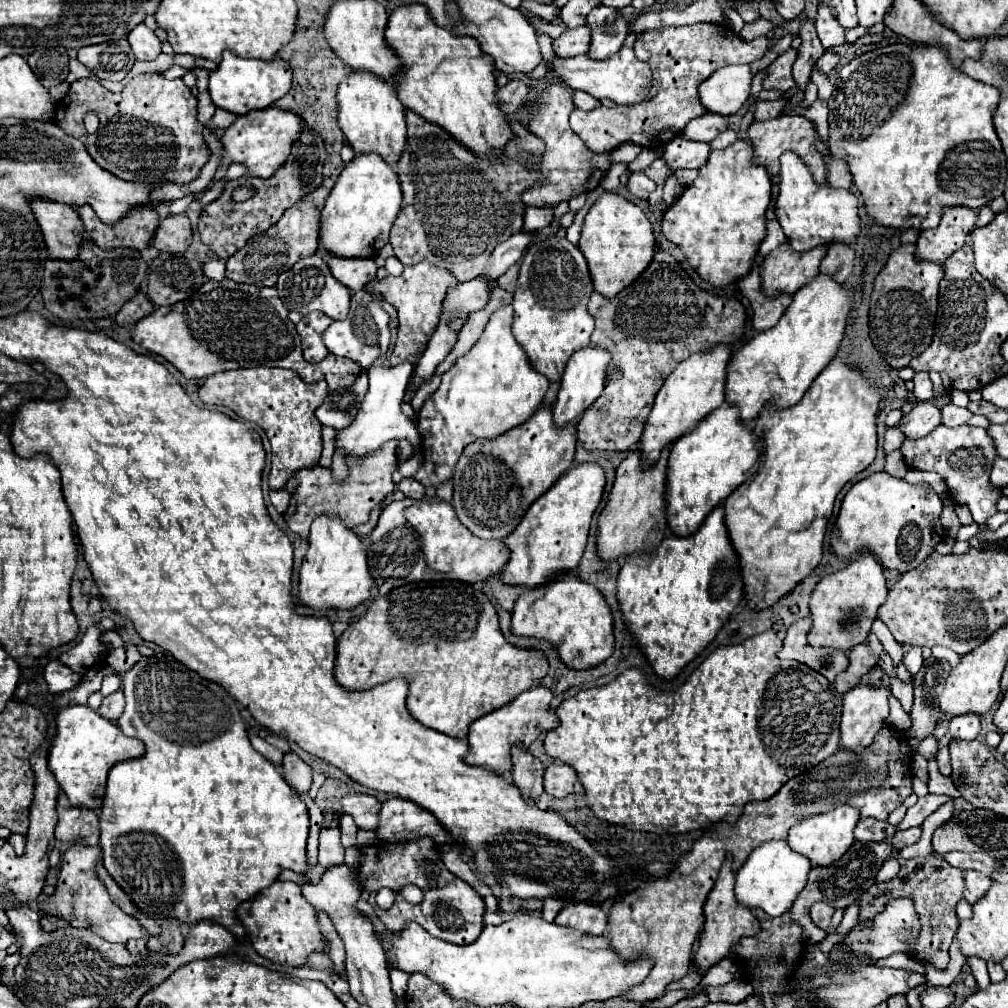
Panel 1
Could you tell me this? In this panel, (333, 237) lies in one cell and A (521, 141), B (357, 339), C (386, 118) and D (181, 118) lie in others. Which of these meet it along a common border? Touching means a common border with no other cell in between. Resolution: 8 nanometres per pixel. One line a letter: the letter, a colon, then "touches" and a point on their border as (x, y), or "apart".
A: touches (400, 204)
B: apart
C: touches (376, 155)
D: apart

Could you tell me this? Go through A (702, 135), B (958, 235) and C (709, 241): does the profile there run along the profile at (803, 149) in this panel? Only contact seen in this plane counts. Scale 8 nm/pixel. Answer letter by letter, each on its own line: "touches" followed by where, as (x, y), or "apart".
A: apart
B: apart
C: touches (759, 165)

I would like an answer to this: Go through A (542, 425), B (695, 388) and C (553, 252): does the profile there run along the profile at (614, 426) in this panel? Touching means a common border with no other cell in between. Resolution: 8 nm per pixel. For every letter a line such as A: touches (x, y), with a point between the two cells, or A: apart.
A: touches (576, 431)
B: touches (668, 376)
C: touches (591, 316)

